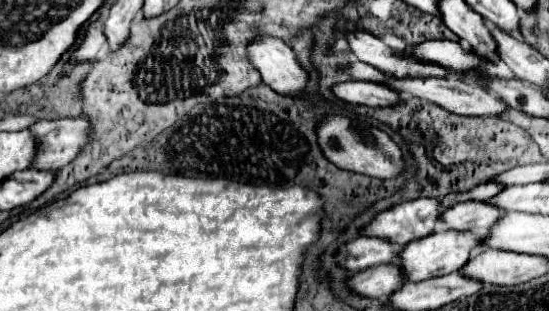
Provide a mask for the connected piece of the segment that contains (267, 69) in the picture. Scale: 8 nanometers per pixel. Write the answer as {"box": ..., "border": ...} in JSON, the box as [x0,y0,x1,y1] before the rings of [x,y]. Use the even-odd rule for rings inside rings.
{"box":[245,33,307,97],"border":[[[257,33],[249,41],[245,51],[253,67],[259,71],[261,81],[273,87],[273,91],[293,97],[303,93],[307,83],[307,73],[295,61],[291,47],[285,45],[281,39]]]}

